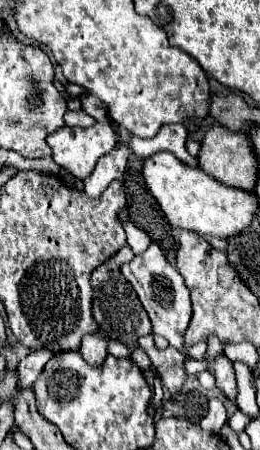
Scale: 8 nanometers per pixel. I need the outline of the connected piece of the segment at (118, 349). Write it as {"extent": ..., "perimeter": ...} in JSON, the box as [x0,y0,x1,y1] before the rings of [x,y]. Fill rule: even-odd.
{"extent":[103,333,130,358],"perimeter":[[[103,333],[103,337],[107,342],[109,354],[120,358],[128,358],[130,356],[130,350],[124,344],[118,342],[118,340],[111,340],[105,333]]]}

